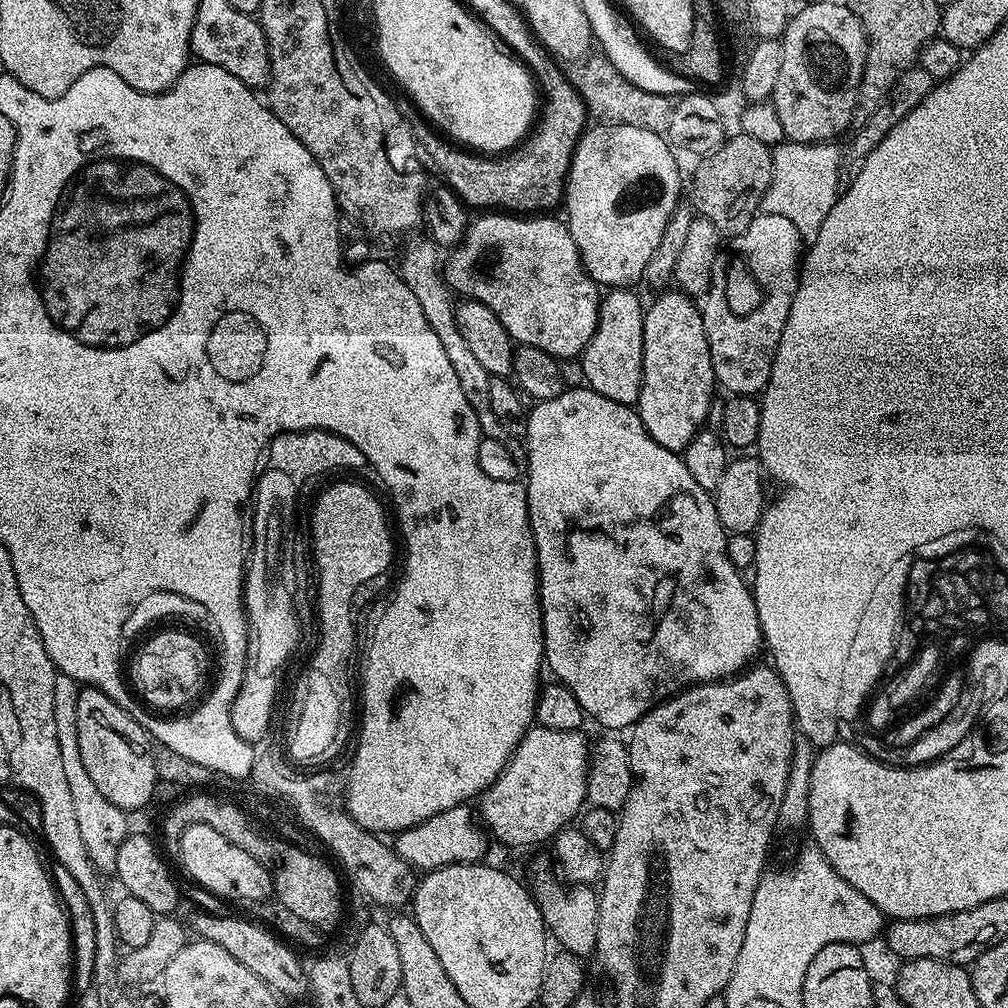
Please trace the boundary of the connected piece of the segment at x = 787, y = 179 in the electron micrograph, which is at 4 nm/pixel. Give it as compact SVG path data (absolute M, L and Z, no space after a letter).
M781 142L772 148L772 177L764 195L762 211L786 218L798 229L801 241L812 244L826 222L826 214L834 206L840 187L842 152L832 142L818 144L793 144Z

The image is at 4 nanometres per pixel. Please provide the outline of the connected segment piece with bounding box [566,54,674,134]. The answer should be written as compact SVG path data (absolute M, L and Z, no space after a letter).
M592 54L573 63L567 69L566 75L584 99L584 107L593 121L618 126L638 126L642 130L667 133L673 101L662 94L640 90L634 83L628 82L603 54Z

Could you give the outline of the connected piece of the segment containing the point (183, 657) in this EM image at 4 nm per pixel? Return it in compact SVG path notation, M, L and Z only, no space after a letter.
M166 630L148 639L135 654L128 678L139 699L158 712L174 712L196 697L208 670L208 654L192 634Z

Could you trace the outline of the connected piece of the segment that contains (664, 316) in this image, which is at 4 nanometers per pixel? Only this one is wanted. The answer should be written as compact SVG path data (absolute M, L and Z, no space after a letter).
M664 290L657 296L660 297L644 310L644 373L638 411L650 438L654 438L658 446L666 446L666 450L680 454L696 433L705 427L714 403L712 391L717 391L718 385L710 362L710 346L706 342L704 313L697 301L679 290Z

